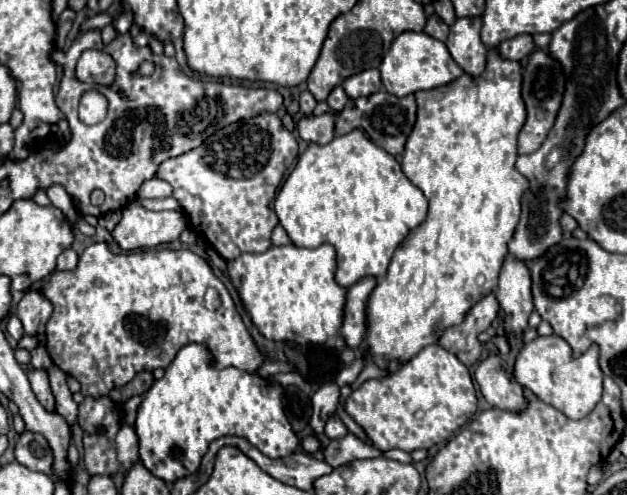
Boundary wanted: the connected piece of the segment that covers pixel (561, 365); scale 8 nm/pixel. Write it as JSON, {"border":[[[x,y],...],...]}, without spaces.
{"border":[[[536,337],[530,343],[524,343],[516,363],[514,363],[514,379],[530,389],[540,401],[556,407],[570,419],[586,417],[602,397],[602,371],[598,367],[598,347],[592,345],[578,359],[572,357],[570,345],[558,337]]]}

